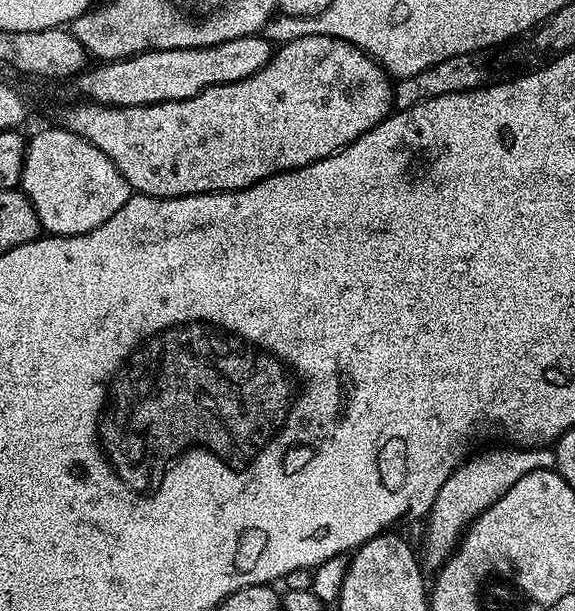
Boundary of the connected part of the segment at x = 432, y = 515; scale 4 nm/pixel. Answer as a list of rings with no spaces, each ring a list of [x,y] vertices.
[[[508,446],[505,452],[492,452],[489,456],[480,456],[477,460],[465,459],[460,467],[456,468],[442,482],[442,490],[438,490],[438,498],[435,506],[426,517],[428,529],[424,532],[424,556],[422,552],[422,564],[425,569],[439,569],[440,565],[452,555],[460,537],[467,532],[469,524],[480,513],[485,512],[518,478],[522,478],[527,472],[535,472],[537,468],[555,469],[556,453],[548,446],[532,446],[525,450],[520,446]]]

